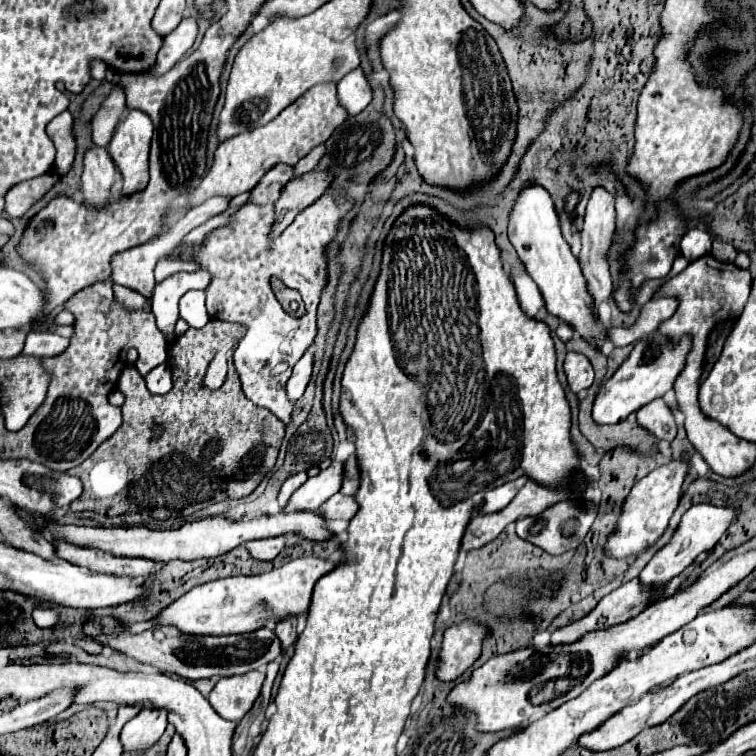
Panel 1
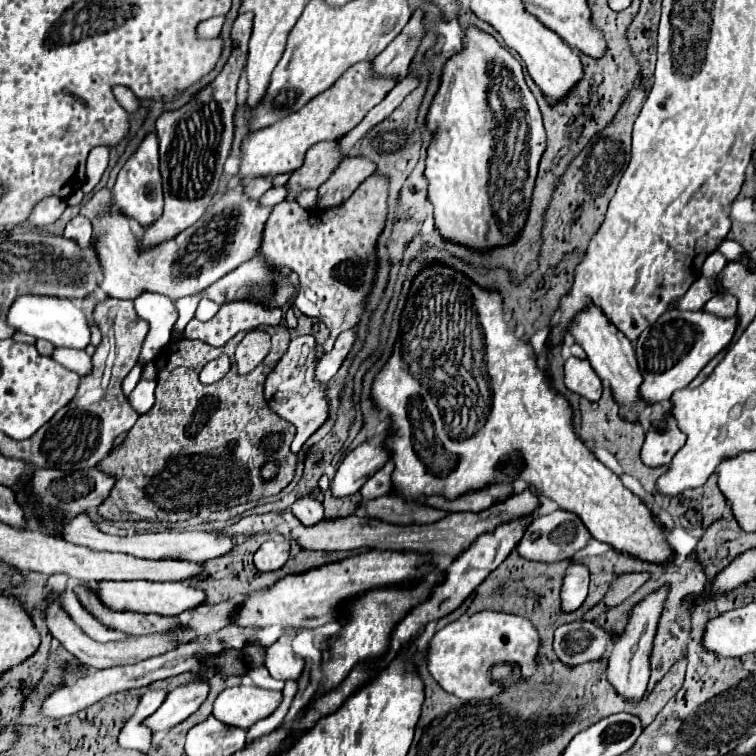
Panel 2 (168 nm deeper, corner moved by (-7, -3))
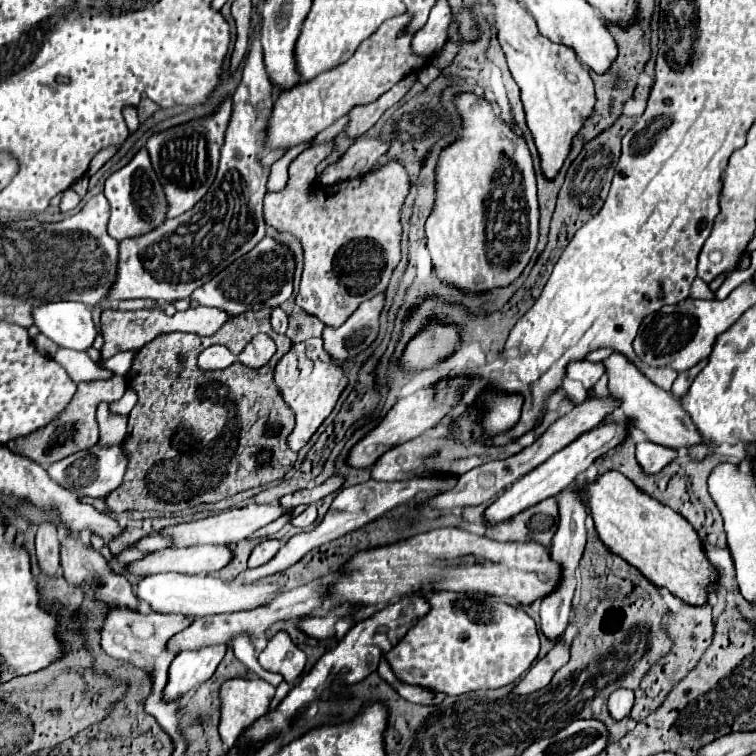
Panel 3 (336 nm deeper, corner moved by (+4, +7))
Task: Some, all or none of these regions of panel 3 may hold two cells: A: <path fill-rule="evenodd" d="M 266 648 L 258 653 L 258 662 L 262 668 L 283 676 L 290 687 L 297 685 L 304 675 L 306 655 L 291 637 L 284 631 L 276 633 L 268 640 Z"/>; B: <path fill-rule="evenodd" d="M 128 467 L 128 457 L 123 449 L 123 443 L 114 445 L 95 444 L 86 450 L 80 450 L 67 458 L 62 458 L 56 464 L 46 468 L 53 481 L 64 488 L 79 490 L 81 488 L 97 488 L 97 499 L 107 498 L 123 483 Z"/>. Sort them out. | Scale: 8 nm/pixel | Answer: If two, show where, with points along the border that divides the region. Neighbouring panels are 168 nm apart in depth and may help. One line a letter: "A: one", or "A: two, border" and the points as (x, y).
A: one
B: one

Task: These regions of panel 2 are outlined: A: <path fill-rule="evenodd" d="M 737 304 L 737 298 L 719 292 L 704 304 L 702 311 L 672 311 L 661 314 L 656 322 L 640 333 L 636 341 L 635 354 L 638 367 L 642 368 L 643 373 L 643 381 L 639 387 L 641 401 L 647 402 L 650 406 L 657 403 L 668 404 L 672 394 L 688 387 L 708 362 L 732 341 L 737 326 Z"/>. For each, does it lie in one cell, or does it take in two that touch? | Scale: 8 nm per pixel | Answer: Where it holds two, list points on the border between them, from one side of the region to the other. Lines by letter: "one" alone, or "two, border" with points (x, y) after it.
A: two, border (702, 311), (708, 311), (717, 317), (735, 317)

